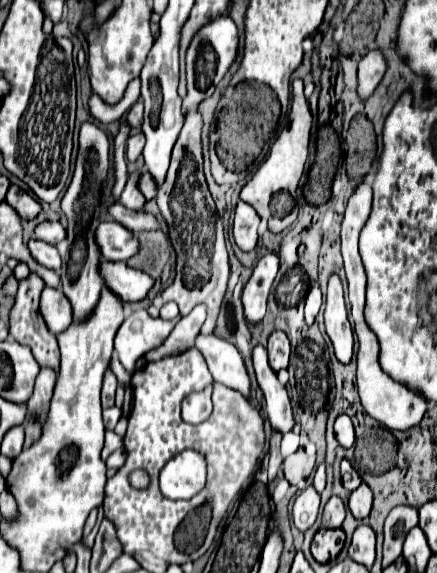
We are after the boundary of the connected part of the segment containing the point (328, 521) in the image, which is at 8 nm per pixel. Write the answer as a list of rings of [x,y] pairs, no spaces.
[[[331,496],[323,508],[323,528],[341,528],[345,520],[345,504],[341,498]]]

